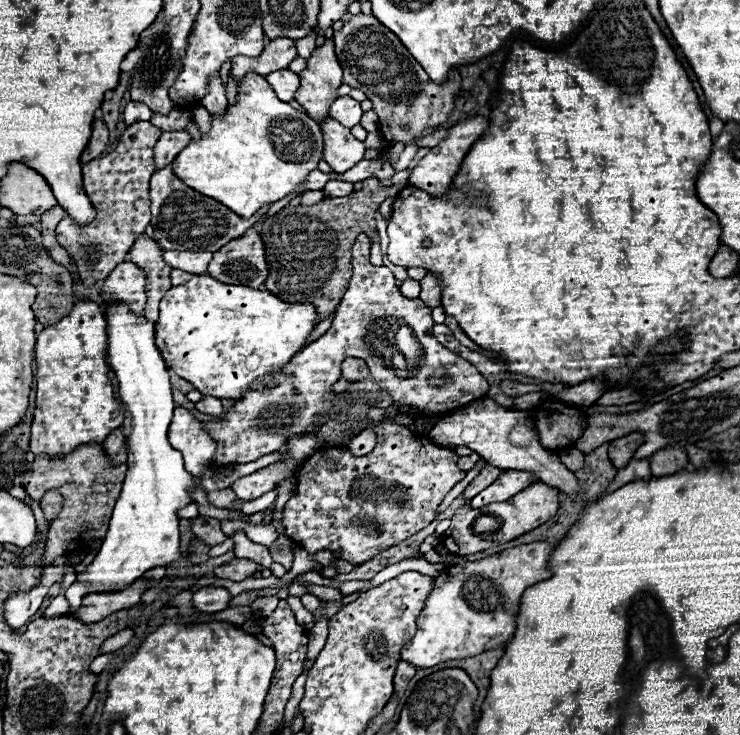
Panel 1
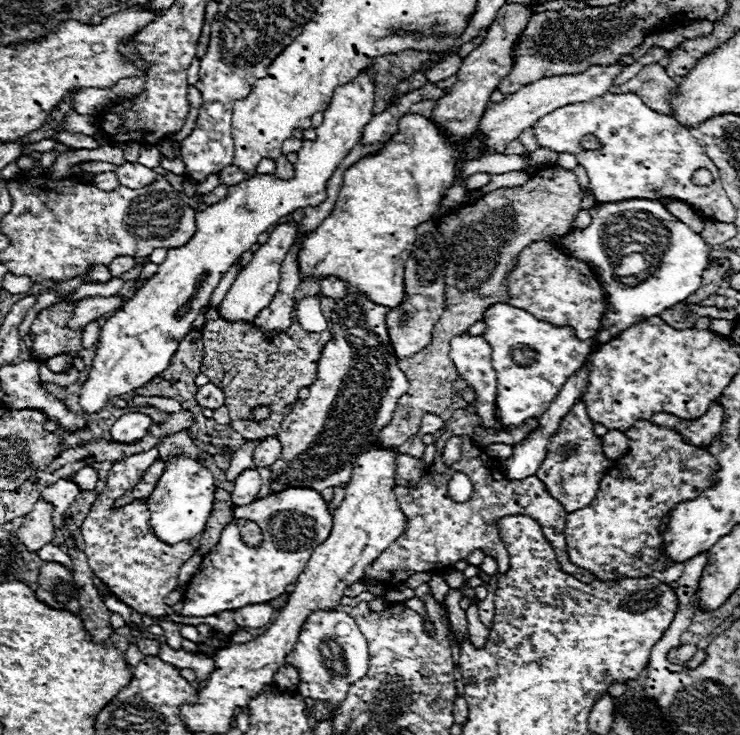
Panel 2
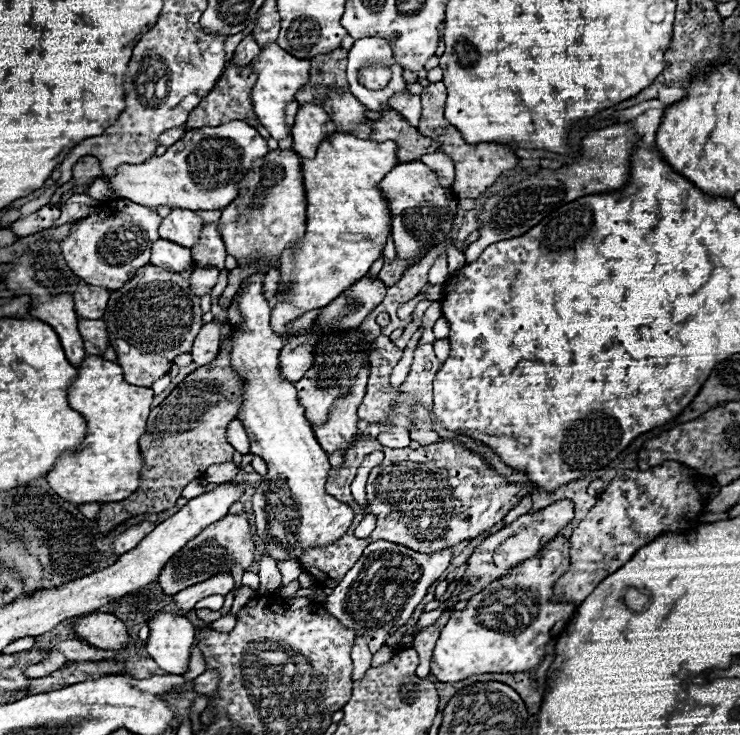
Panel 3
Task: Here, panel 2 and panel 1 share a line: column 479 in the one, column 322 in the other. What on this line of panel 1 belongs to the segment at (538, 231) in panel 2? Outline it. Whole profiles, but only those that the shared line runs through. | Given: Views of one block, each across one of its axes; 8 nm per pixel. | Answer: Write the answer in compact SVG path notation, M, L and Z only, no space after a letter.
M366 178L362 184L364 188L360 192L352 192L344 198L324 198L314 206L296 206L294 210L284 208L266 218L258 228L270 268L266 290L284 302L314 304L318 322L336 310L348 288L352 276L352 244L356 236L370 230L380 204L390 196L398 196L404 188L400 184L386 188L378 178Z

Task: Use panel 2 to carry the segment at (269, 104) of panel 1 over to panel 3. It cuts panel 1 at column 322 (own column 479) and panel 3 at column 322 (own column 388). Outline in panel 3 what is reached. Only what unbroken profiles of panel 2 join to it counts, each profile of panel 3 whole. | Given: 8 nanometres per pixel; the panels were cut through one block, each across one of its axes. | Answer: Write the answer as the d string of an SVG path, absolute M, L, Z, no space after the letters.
M334 132L320 144L314 158L302 158L302 184L306 192L306 234L294 248L286 248L280 256L280 292L276 296L276 304L272 308L270 326L274 334L284 338L288 332L288 324L302 314L324 308L332 302L332 298L340 296L344 288L352 286L354 280L364 276L372 262L380 256L386 236L390 234L390 216L386 208L386 200L378 190L378 182L386 176L388 170L396 166L396 144L392 140L376 142L376 140L362 140L352 134Z

